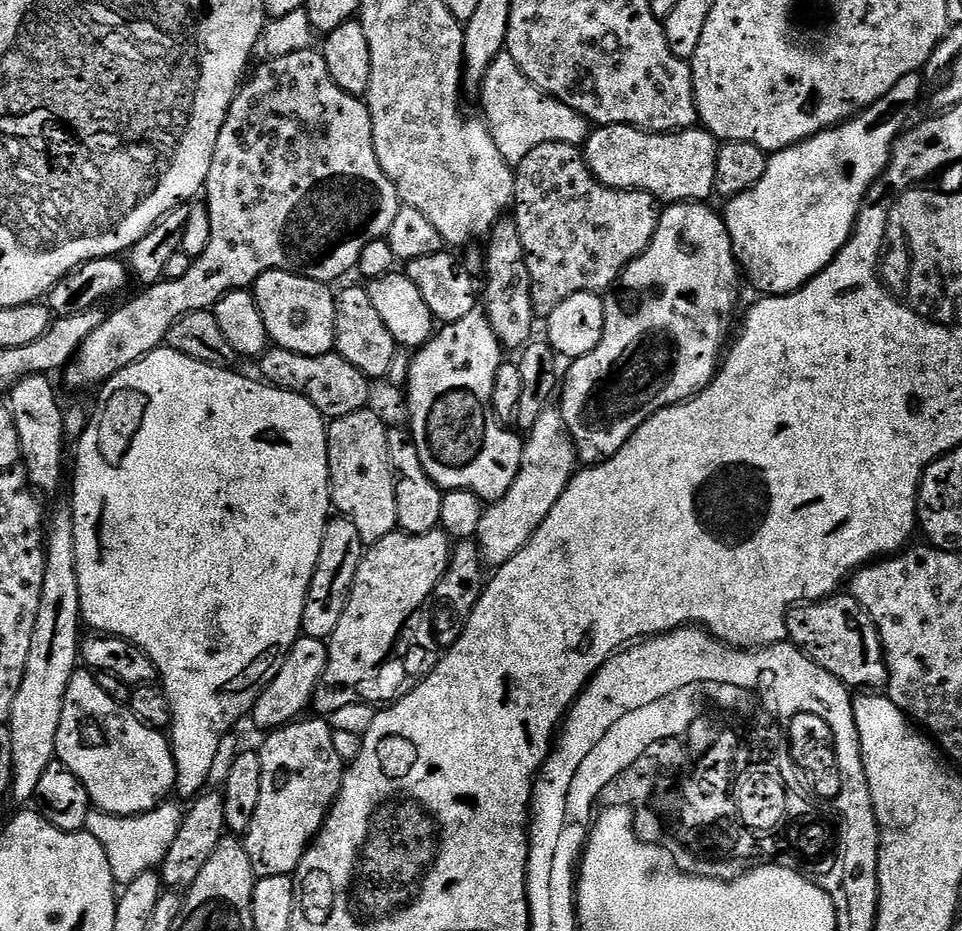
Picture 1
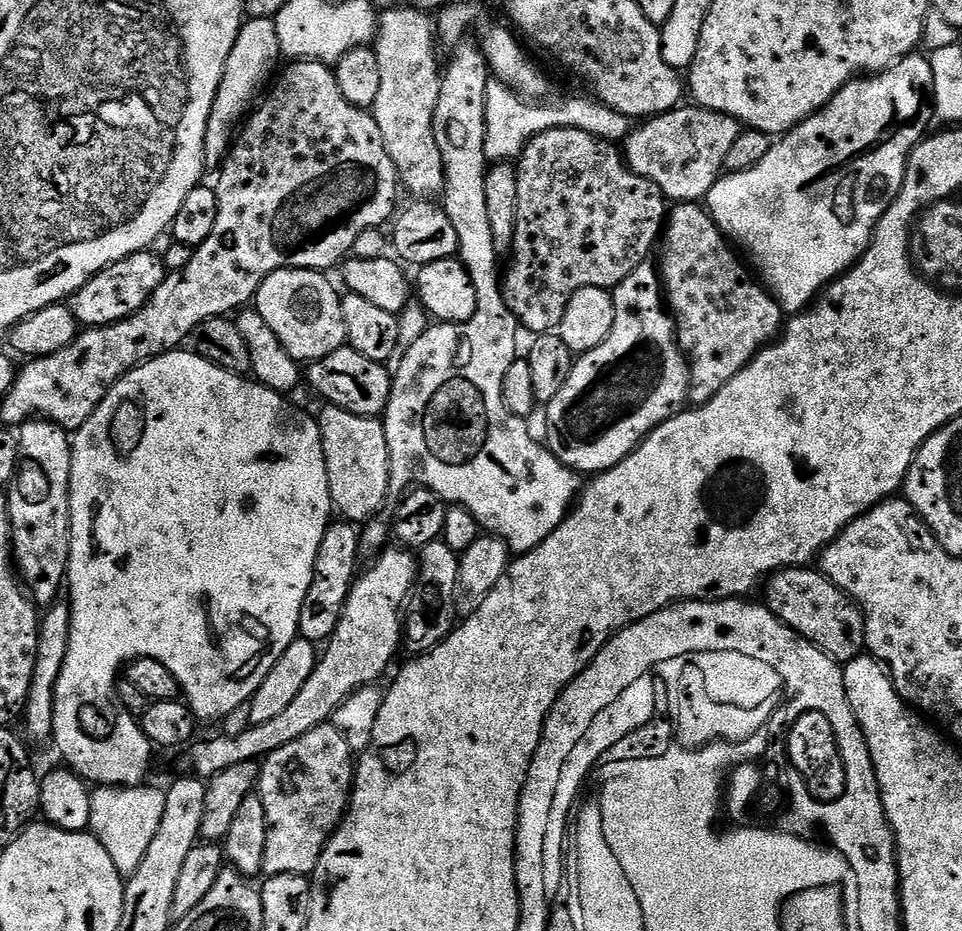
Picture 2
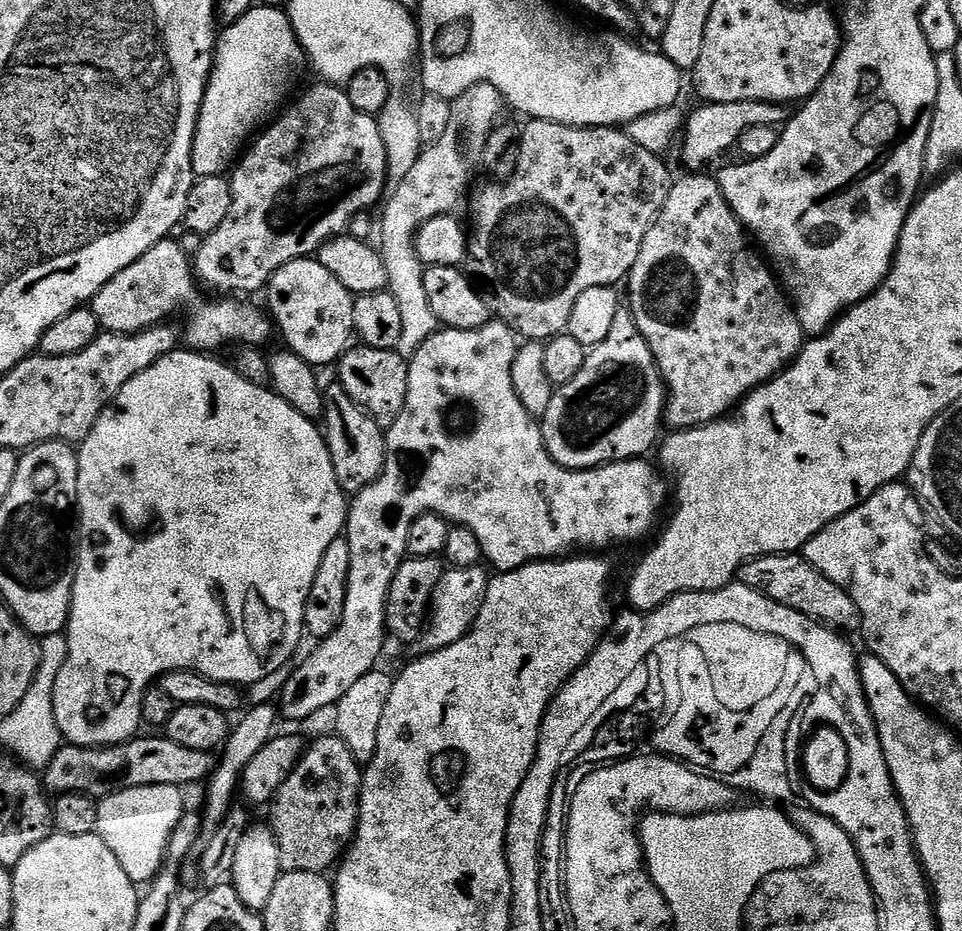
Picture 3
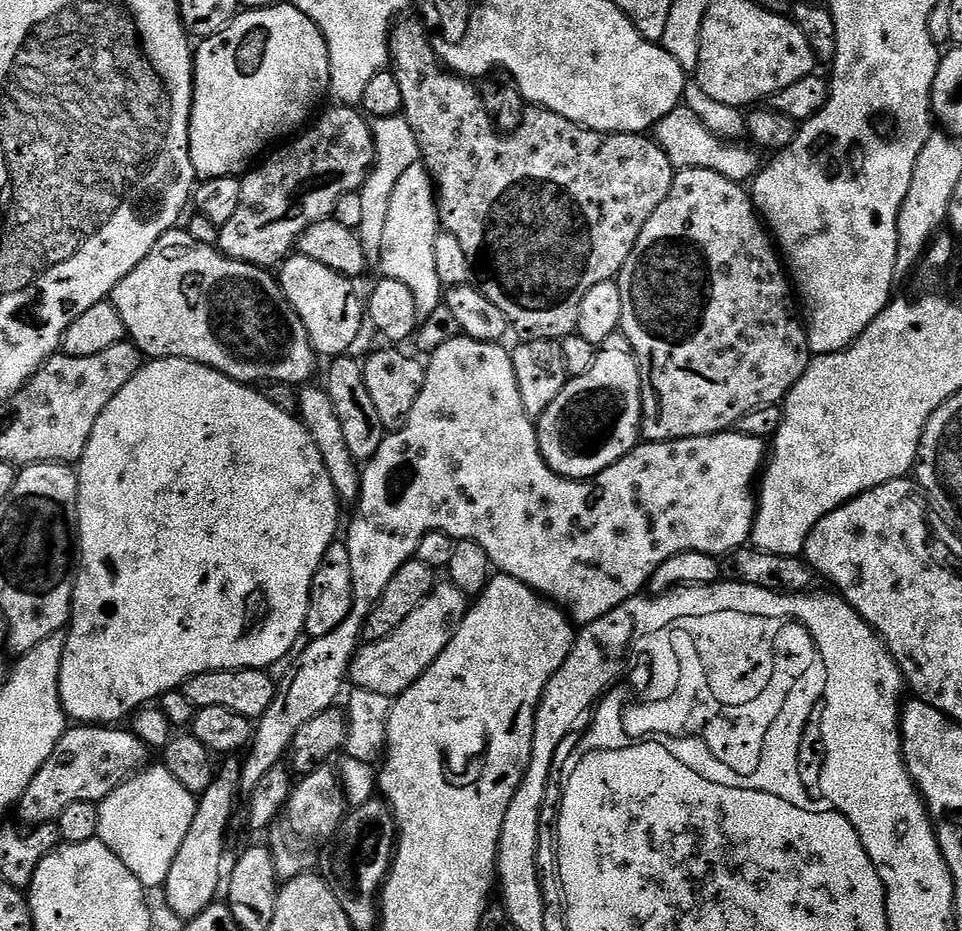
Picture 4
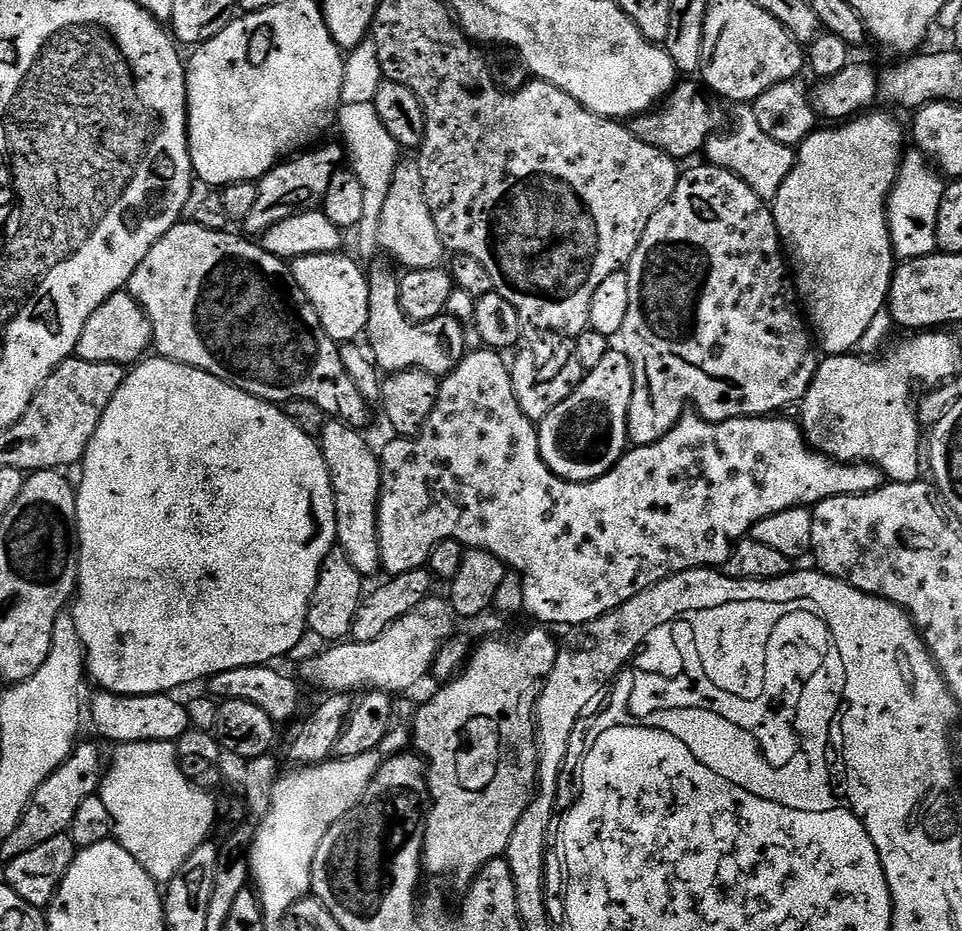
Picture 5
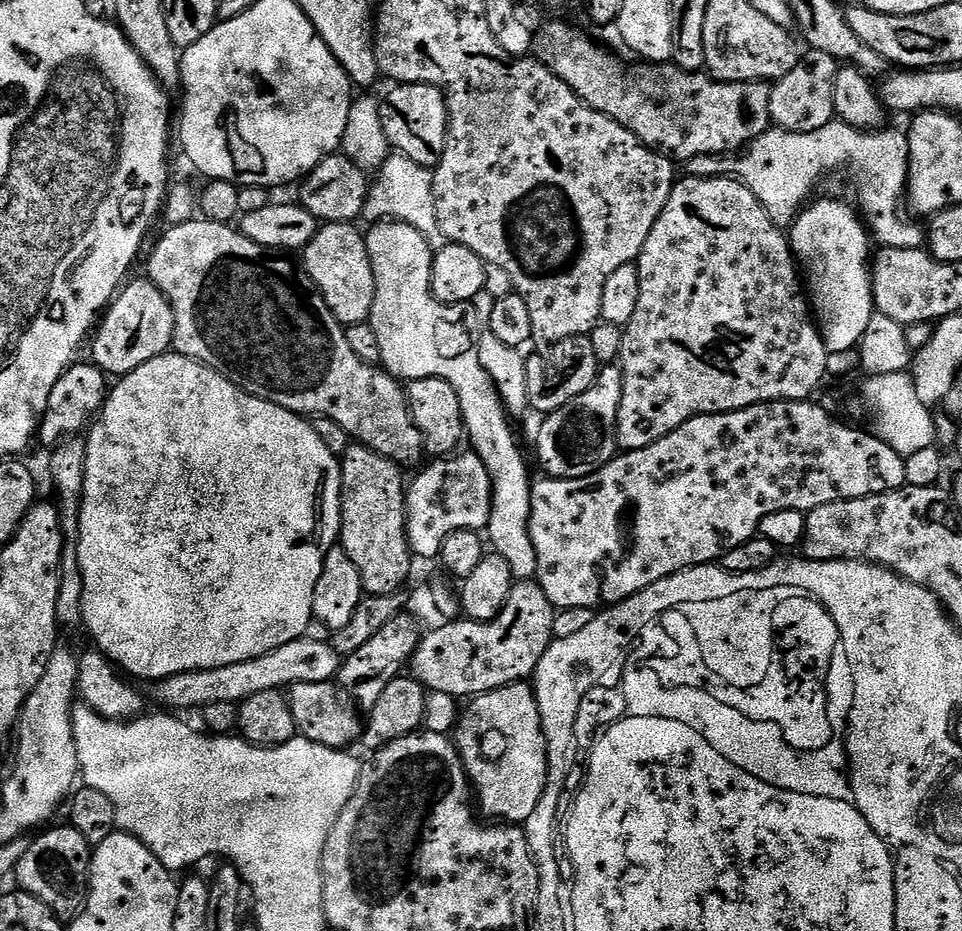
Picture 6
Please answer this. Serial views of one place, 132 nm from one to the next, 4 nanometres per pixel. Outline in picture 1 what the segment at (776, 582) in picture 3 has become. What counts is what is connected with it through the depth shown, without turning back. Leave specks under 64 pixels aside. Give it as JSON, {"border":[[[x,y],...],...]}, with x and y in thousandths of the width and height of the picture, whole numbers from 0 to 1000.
{"border":[[[866,638],[857,644],[836,644],[820,655],[817,664],[819,687],[838,701],[854,720],[867,724],[883,741],[915,741],[923,734],[923,712],[919,709],[919,691],[906,661],[885,638]]]}

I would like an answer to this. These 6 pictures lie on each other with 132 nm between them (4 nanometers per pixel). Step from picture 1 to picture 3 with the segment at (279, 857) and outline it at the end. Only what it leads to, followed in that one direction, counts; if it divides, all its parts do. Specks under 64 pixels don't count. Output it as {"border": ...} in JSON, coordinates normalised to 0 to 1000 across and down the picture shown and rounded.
{"border":[[[348,788],[337,791],[319,800],[316,813],[306,823],[301,836],[293,840],[287,858],[281,865],[283,881],[281,888],[287,898],[291,914],[291,931],[295,937],[331,937],[340,938],[354,923],[356,916],[366,904],[370,896],[370,884],[374,878],[374,839],[376,823],[360,806],[360,797],[356,797]]]}

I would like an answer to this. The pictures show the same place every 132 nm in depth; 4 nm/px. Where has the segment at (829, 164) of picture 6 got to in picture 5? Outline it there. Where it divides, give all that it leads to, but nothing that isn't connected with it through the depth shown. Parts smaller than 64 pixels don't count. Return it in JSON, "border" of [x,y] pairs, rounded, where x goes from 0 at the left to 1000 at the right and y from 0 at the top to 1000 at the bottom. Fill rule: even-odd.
{"border":[[[773,118],[773,121],[765,129],[765,139],[762,142],[741,144],[736,147],[730,160],[735,175],[743,180],[754,180],[763,186],[768,193],[773,193],[795,217],[800,217],[806,211],[809,200],[815,193],[816,187],[825,179],[830,168],[824,156],[805,153],[793,143],[792,137],[784,127],[781,118]],[[948,157],[936,173],[936,187],[923,209],[923,246],[927,252],[927,273],[932,280],[953,279],[974,270],[975,226],[981,216],[982,194],[955,159]]]}

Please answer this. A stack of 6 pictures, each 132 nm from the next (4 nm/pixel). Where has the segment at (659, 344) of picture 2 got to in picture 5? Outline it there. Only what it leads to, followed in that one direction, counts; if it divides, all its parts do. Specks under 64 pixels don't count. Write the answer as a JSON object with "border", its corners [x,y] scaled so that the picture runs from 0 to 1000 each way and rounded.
{"border":[[[633,376],[622,393],[610,396],[598,419],[559,452],[561,490],[585,516],[604,520],[629,511],[654,480],[653,441],[657,426],[657,394],[647,376]]]}

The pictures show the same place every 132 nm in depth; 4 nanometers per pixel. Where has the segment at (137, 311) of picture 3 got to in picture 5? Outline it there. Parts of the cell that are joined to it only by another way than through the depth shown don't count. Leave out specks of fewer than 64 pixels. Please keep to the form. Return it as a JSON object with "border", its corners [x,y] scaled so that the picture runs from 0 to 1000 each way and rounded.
{"border":[[[188,238],[179,244],[175,250],[163,260],[156,269],[156,273],[152,273],[152,277],[148,277],[148,281],[143,286],[143,290],[139,290],[139,294],[131,306],[131,313],[135,315],[142,324],[150,330],[152,342],[158,351],[157,373],[162,374],[161,381],[172,387],[180,387],[186,391],[193,393],[202,393],[206,397],[214,397],[218,402],[222,402],[222,406],[231,406],[231,410],[235,410],[244,417],[256,419],[260,423],[264,423],[268,427],[286,432],[293,436],[299,430],[317,430],[318,432],[326,432],[326,436],[331,436],[337,441],[338,448],[352,448],[359,455],[367,458],[378,458],[383,451],[383,434],[384,431],[374,423],[374,414],[366,408],[353,388],[353,369],[348,365],[344,365],[339,359],[339,354],[335,354],[331,337],[326,333],[326,329],[318,320],[318,316],[314,316],[314,311],[308,308],[304,301],[304,293],[300,285],[296,280],[290,279],[285,273],[281,273],[275,266],[271,266],[269,261],[262,262],[253,252],[244,253],[241,247],[226,247],[215,245],[203,238]]]}

